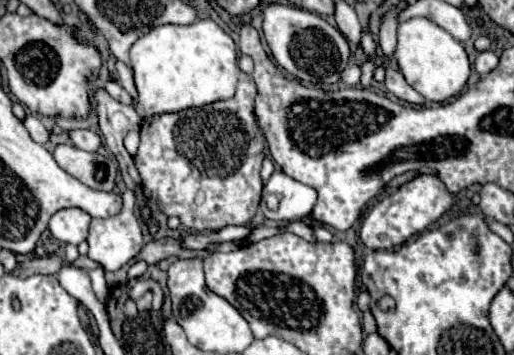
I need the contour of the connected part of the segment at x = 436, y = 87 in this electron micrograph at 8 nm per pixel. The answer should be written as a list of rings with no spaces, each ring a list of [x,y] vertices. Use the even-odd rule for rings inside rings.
[[[413,17],[399,25],[397,31],[397,49],[395,55],[399,71],[407,83],[419,91],[427,101],[445,101],[457,95],[469,77],[471,65],[467,53],[459,41],[455,41],[445,29],[431,23],[427,17]]]

